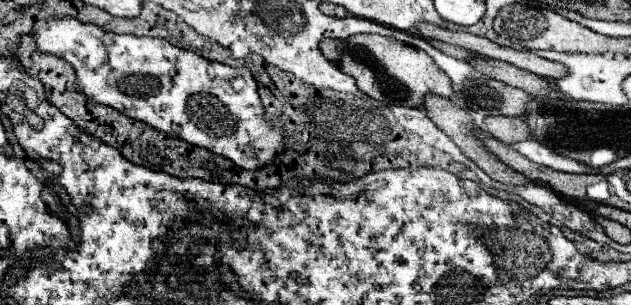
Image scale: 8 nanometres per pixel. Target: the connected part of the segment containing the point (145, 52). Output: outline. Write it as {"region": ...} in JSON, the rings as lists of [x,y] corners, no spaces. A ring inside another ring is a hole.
{"region":[[[67,16],[37,20],[33,34],[39,52],[53,54],[73,66],[77,76],[77,90],[93,102],[111,106],[127,114],[129,118],[155,126],[157,130],[169,130],[173,132],[173,136],[203,146],[215,154],[227,156],[237,166],[249,170],[257,170],[263,164],[269,164],[283,148],[281,130],[271,130],[271,126],[265,122],[257,94],[257,82],[247,68],[233,68],[221,62],[209,62],[199,54],[177,48],[161,38],[137,38],[105,32],[93,24],[81,24],[79,20]],[[247,150],[251,150],[253,156],[249,156]]]}

